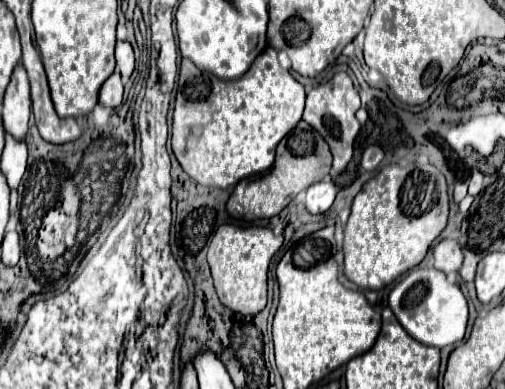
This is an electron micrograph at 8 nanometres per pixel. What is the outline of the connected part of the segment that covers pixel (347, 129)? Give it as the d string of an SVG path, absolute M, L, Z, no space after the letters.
M339 71L333 75L333 79L329 79L323 85L313 87L307 93L307 105L305 105L305 113L303 113L303 121L307 121L313 129L317 129L321 133L321 137L327 141L327 145L331 147L333 153L333 173L341 173L347 163L353 157L353 143L355 137L361 129L355 113L361 107L359 101L359 93L353 87L353 81L347 73Z

